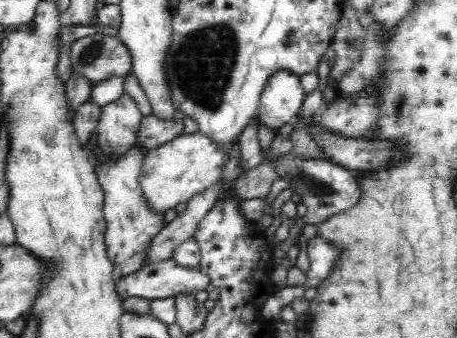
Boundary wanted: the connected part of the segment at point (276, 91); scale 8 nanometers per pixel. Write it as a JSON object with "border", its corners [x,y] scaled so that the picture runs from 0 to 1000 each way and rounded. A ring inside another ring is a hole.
{"border":[[[626,204],[602,207],[573,266],[560,343],[606,399],[626,364],[641,361],[661,317],[665,284],[650,219]]]}

